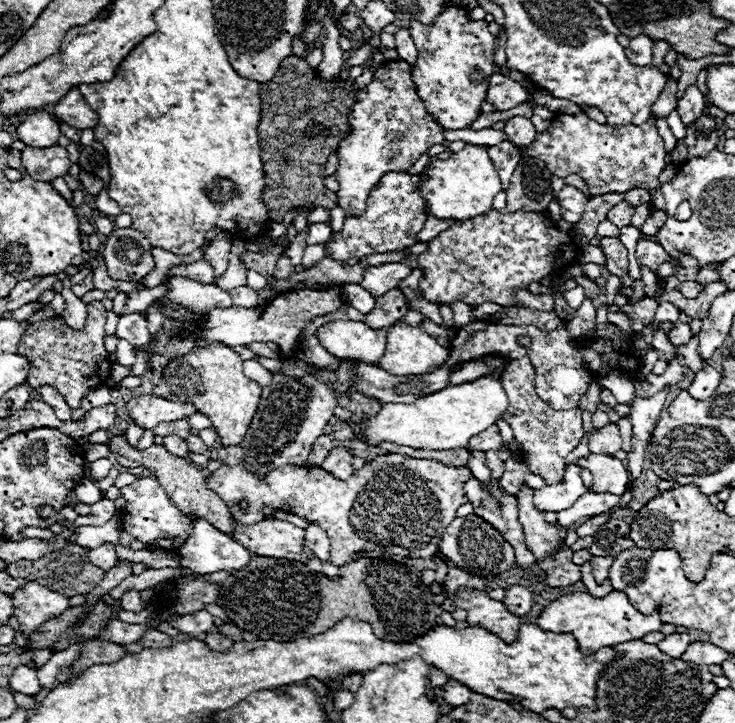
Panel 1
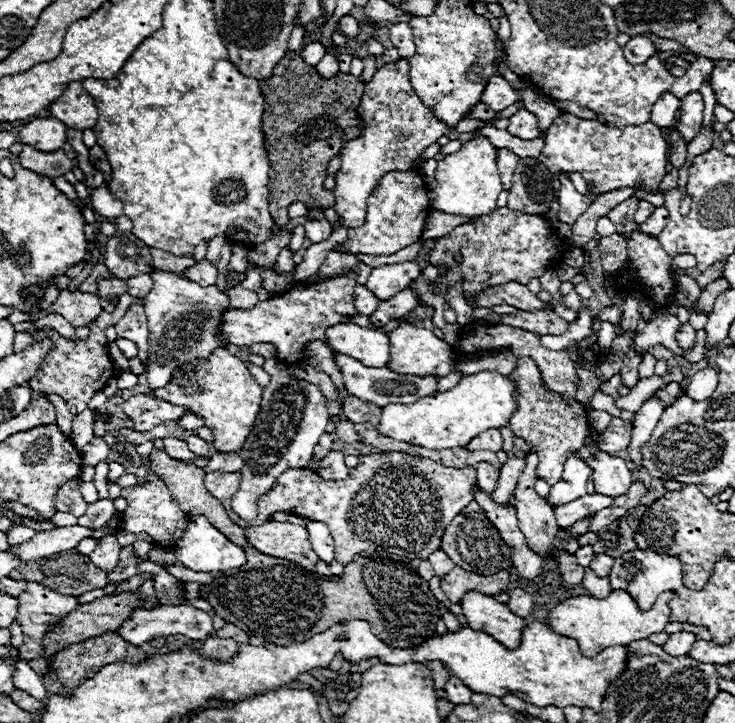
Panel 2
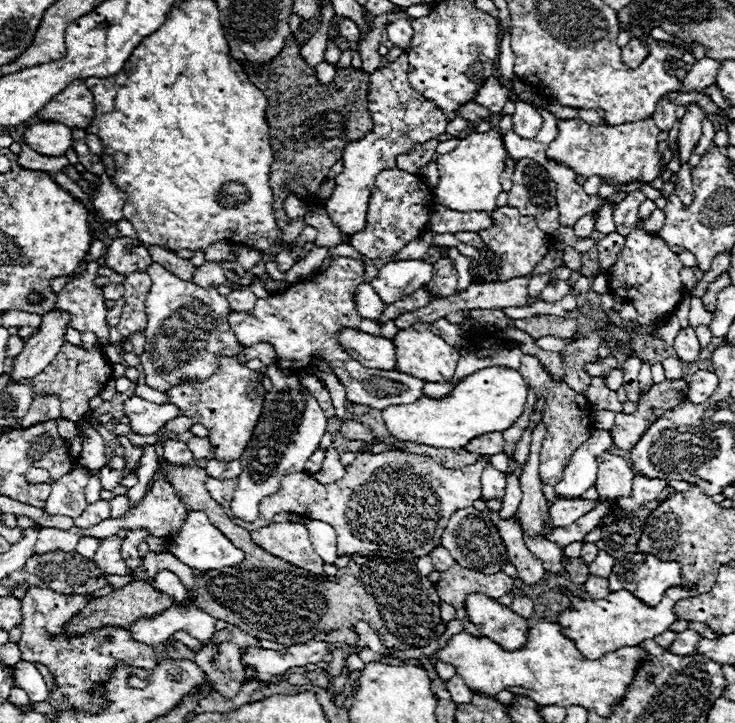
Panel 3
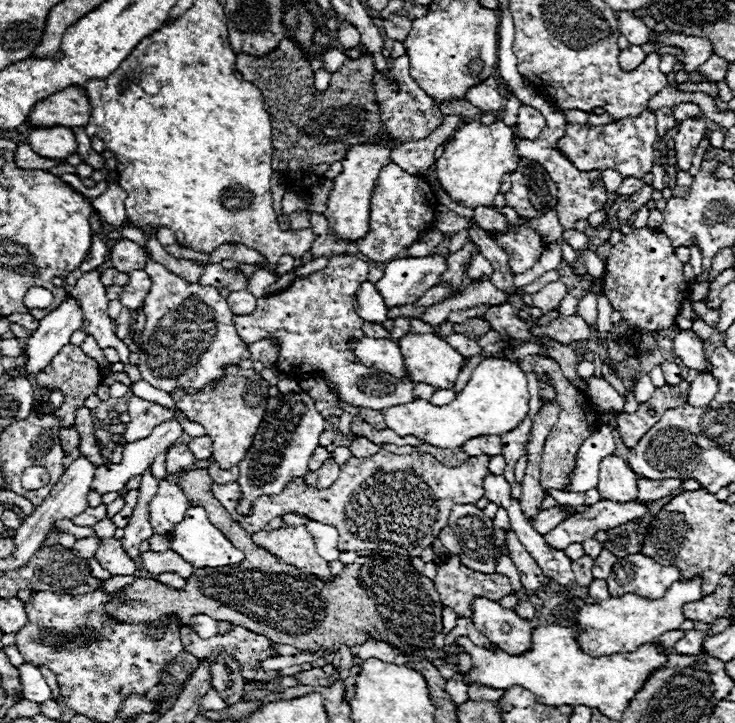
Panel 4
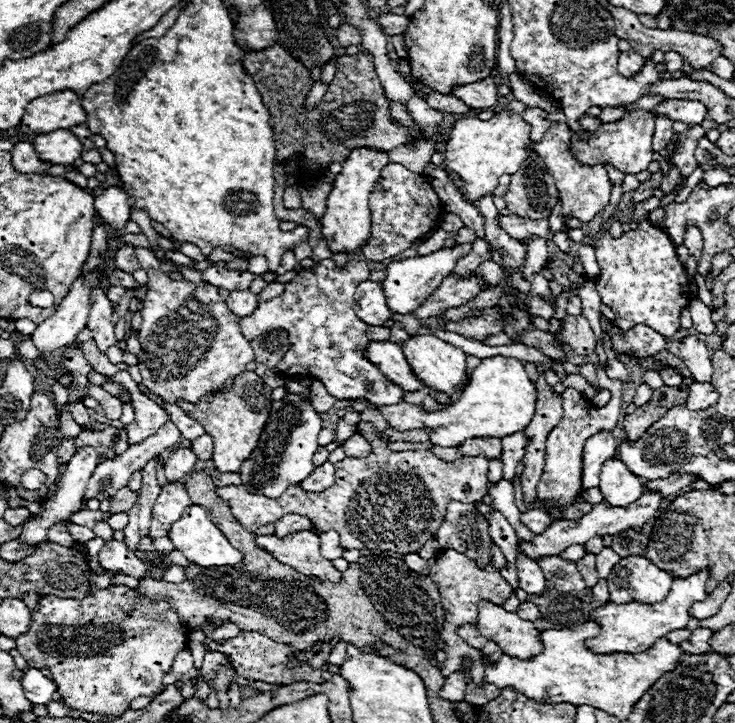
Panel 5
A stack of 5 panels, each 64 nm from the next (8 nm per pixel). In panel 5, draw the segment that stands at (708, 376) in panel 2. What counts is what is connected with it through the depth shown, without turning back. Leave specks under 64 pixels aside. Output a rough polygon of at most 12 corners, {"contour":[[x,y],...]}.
{"contour":[[692,382],[686,406],[706,410],[718,404],[710,382]]}

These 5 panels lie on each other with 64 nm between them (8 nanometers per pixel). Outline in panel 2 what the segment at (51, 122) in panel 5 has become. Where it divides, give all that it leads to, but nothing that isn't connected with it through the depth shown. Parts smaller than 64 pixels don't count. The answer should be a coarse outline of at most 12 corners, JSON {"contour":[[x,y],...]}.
{"contour":[[82,82],[48,106],[48,116],[68,128],[86,130],[96,124],[94,100]]}

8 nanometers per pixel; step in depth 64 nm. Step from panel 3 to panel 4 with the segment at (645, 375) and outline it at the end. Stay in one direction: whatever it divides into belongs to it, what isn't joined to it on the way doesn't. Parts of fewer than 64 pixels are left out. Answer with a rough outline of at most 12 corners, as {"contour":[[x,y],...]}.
{"contour":[[642,374],[634,398],[638,404],[648,400],[656,386],[648,374]]}

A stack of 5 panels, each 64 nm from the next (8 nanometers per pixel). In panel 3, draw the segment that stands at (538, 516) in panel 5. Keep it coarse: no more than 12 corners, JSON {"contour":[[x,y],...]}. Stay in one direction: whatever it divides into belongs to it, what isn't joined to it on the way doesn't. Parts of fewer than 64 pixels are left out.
{"contour":[[556,500],[546,526],[568,526],[602,500]]}

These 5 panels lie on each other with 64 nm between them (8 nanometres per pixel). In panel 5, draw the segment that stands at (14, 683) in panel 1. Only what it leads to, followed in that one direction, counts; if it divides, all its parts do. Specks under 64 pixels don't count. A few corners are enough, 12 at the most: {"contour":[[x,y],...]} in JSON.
{"contour":[[30,668],[22,688],[30,702],[48,704],[56,682],[42,670]]}

